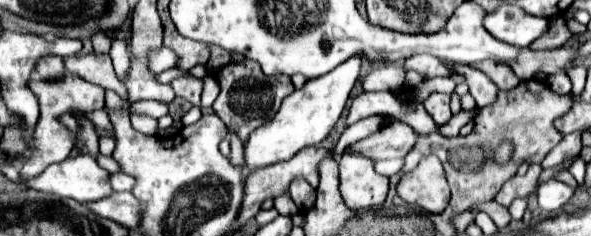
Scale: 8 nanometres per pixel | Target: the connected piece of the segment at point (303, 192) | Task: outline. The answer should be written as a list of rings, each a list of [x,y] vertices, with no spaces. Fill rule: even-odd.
[[[296,178],[296,180],[290,184],[290,196],[292,196],[294,204],[300,208],[300,212],[304,212],[306,208],[312,208],[312,206],[314,206],[316,190],[314,190],[304,178]]]

